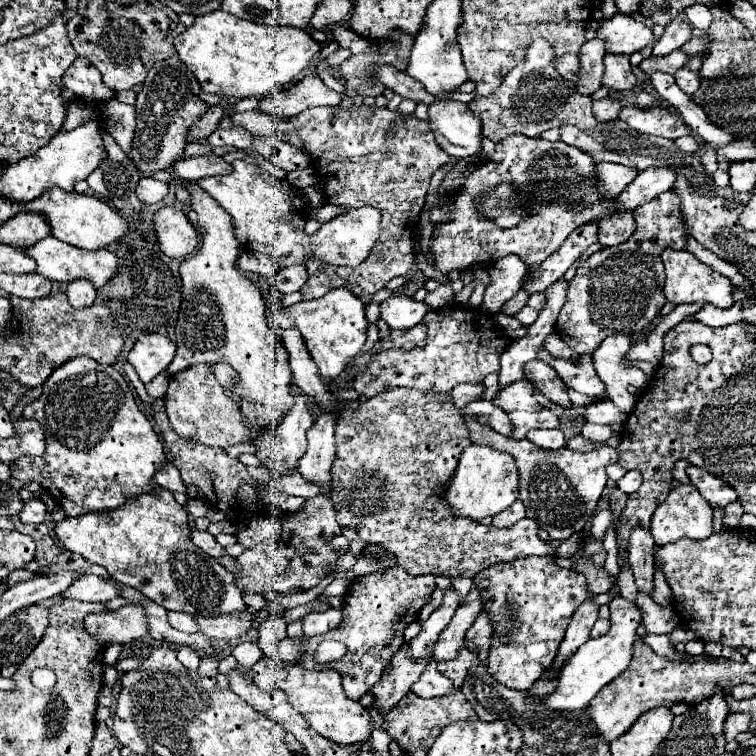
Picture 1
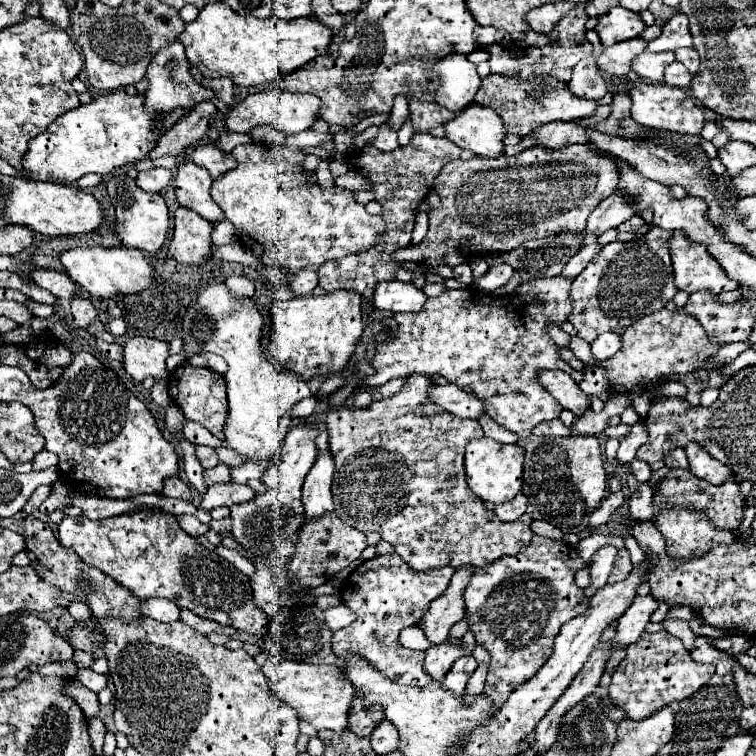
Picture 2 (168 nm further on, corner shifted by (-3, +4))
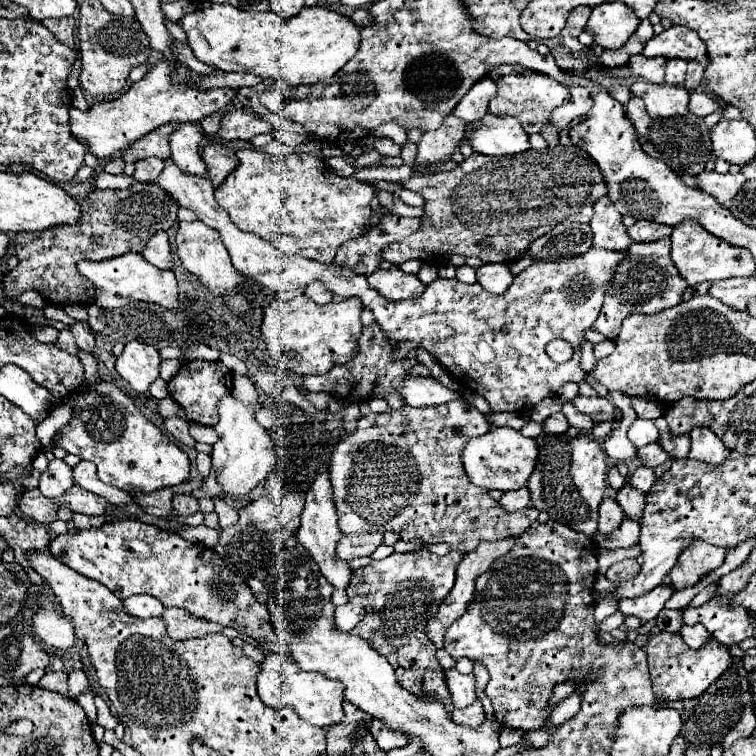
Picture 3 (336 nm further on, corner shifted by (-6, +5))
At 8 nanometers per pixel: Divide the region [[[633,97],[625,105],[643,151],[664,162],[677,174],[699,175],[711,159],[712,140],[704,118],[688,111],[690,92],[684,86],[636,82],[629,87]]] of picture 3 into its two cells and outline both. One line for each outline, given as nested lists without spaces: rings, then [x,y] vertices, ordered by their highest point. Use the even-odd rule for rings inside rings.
[[[636,82],[629,87],[633,97],[644,100],[648,114],[653,119],[678,117],[687,114],[690,92],[684,86]]]
[[[632,97],[625,105],[625,109],[627,118],[633,122],[643,151],[660,162],[666,163],[677,174],[686,172],[695,176],[705,170],[705,164],[711,159],[712,140],[704,118],[687,111],[687,114],[678,117],[653,119],[646,110],[644,100],[638,97]]]

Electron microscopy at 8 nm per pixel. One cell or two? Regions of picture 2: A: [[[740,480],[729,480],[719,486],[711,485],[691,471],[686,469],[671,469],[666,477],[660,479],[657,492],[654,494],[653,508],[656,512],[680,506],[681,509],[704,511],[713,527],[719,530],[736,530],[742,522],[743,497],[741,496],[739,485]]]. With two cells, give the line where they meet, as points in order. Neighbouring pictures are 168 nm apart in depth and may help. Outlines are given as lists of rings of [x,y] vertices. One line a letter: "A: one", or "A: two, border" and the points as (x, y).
A: one

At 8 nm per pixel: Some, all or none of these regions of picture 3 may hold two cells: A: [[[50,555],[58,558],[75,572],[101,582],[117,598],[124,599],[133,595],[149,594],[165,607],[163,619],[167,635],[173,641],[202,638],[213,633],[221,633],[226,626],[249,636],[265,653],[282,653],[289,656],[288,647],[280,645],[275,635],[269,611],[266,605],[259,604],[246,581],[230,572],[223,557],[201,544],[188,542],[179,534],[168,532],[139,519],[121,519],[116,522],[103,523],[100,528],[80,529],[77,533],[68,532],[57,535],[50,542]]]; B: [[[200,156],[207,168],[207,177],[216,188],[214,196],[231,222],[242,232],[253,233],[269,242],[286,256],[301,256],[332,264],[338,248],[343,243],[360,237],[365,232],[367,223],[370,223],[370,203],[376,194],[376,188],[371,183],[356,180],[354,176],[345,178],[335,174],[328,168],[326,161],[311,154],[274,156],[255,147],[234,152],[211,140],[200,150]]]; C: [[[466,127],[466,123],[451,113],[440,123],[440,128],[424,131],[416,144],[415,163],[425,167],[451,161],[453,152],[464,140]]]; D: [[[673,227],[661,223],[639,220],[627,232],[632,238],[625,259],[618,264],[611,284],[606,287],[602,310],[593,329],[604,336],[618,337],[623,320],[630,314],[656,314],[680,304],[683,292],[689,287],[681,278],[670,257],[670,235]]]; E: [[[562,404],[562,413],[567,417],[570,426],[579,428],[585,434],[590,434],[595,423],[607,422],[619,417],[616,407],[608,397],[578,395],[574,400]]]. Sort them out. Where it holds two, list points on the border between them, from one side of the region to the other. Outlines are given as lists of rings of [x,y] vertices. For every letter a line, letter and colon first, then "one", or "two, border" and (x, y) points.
A: two, border (166, 609), (168, 607), (181, 607), (196, 617), (224, 626)
B: two, border (235, 152), (237, 165), (216, 188)
C: one
D: two, border (669, 237), (660, 237), (655, 241), (632, 243)
E: two, border (571, 400), (574, 406), (582, 413), (587, 414), (594, 423)

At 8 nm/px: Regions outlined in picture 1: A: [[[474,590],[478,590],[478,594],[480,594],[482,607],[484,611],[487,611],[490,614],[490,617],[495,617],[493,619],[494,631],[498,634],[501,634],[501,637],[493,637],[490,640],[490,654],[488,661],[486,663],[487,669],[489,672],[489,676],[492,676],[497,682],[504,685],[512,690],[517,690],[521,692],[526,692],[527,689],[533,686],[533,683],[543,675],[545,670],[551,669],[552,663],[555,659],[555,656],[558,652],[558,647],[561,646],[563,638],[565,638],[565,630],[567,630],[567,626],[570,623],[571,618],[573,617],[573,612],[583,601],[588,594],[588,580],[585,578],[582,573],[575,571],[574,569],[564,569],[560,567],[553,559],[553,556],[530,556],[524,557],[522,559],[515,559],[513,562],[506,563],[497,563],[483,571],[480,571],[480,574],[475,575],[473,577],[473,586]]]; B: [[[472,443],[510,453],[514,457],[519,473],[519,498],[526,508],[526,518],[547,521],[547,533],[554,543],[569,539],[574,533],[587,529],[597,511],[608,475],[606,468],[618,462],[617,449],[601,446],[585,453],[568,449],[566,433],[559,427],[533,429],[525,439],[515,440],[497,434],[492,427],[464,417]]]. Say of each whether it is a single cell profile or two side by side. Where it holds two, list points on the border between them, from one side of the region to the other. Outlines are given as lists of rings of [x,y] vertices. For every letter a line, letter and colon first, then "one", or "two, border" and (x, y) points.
A: one
B: two, border (525, 438), (543, 448), (556, 449), (566, 446)

